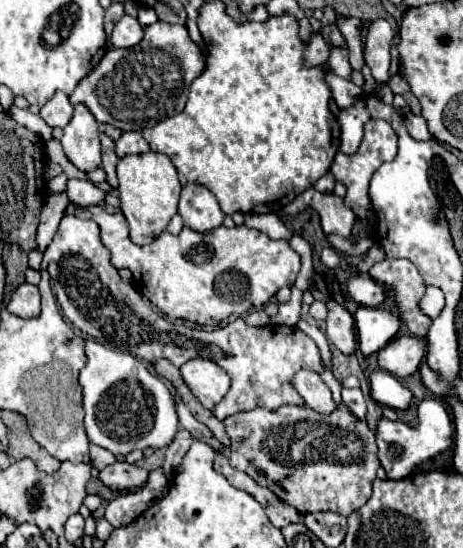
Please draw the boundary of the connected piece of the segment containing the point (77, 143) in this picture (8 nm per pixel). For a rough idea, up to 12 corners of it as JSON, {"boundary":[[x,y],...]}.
{"boundary":[[77,104],[61,146],[81,172],[101,166],[95,116]]}

